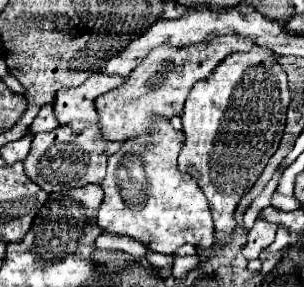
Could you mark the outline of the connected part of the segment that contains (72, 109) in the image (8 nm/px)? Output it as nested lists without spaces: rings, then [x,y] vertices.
[[[91,74],[81,86],[63,88],[55,94],[53,100],[53,114],[59,124],[69,124],[73,120],[81,122],[97,122],[95,112],[95,96],[117,88],[123,82],[121,76],[105,76],[105,74]]]

